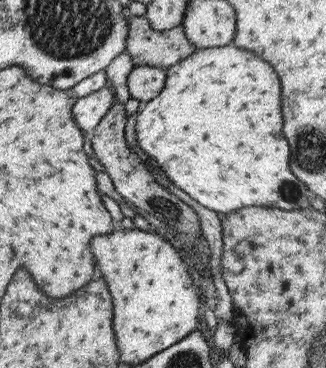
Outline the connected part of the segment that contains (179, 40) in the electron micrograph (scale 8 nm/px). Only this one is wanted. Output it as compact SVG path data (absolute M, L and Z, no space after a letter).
M130 16L128 26L125 49L133 65L146 65L167 69L196 50L184 36L184 30L182 30L181 25L156 32L156 30L148 28L147 21L143 16Z

